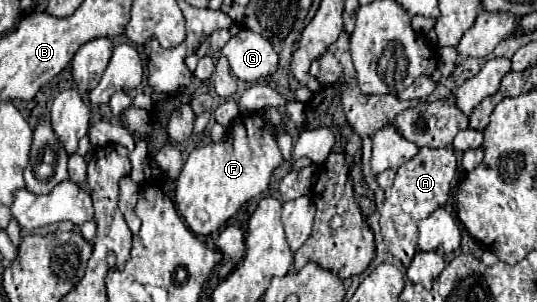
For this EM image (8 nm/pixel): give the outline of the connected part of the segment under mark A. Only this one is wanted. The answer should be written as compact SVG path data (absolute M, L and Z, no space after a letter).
M421 148L407 164L403 164L395 174L395 184L385 194L385 204L381 208L381 236L387 244L387 250L403 262L407 268L417 250L417 224L419 220L433 214L441 208L449 196L451 180L457 170L457 158L453 148Z

